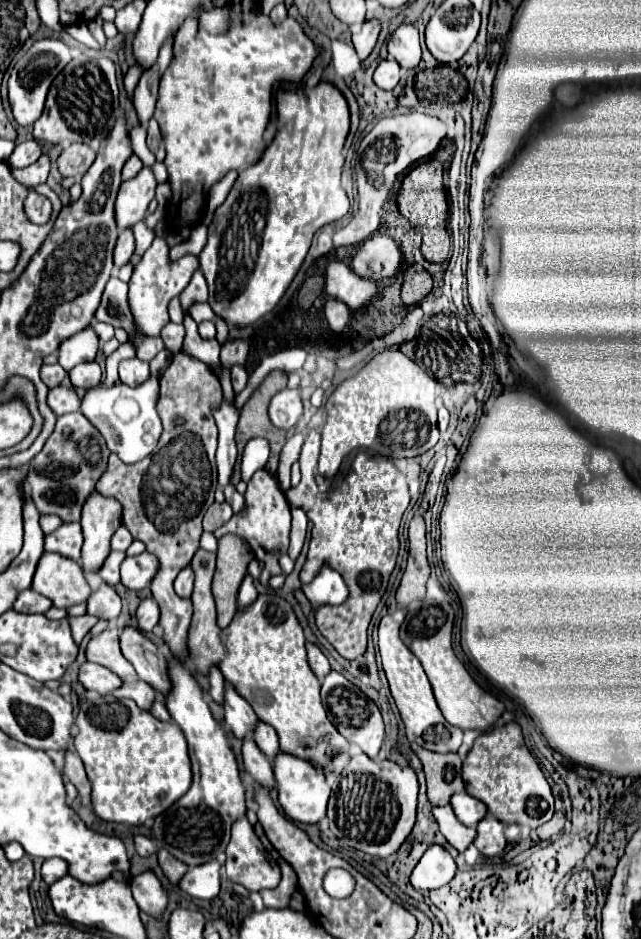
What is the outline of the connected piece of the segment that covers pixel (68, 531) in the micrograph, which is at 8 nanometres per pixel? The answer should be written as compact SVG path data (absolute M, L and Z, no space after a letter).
M63 523L57 531L45 537L45 551L59 553L73 561L81 557L81 545L83 545L83 535L79 523Z

